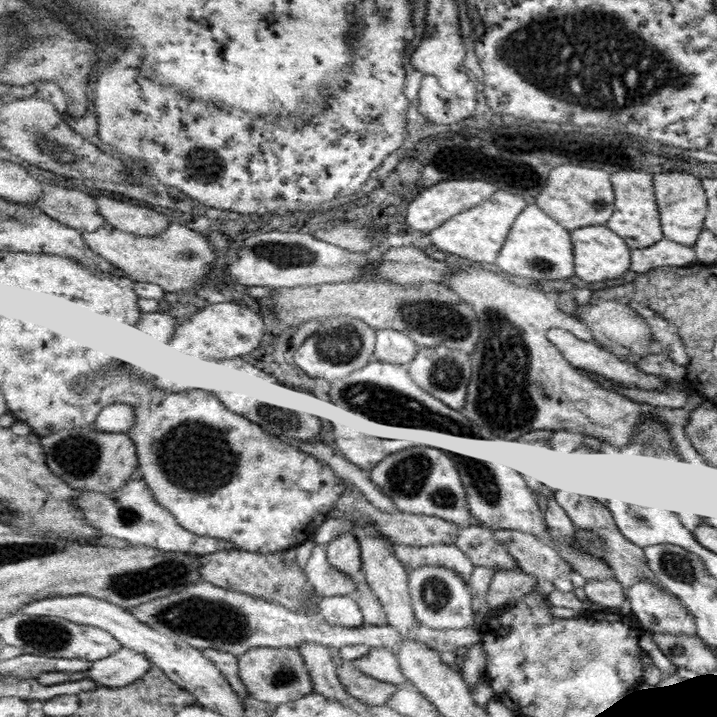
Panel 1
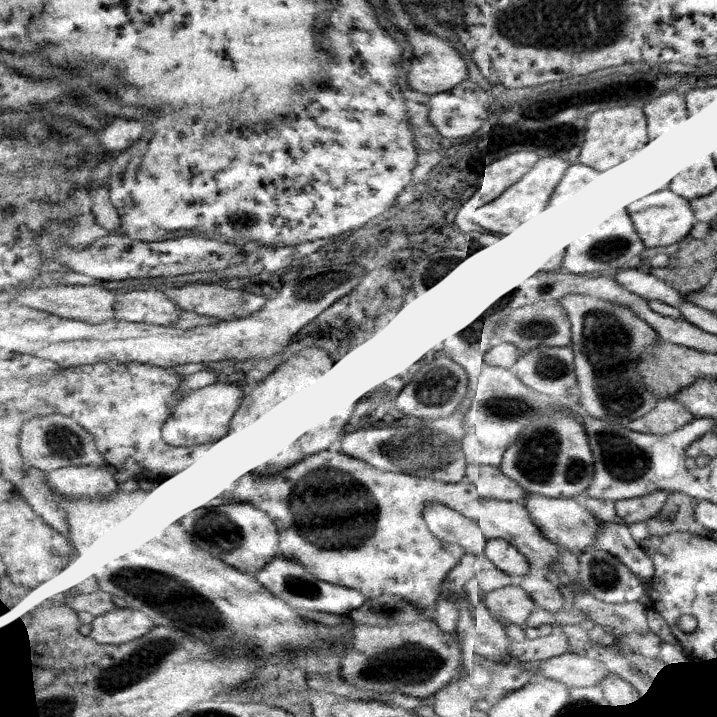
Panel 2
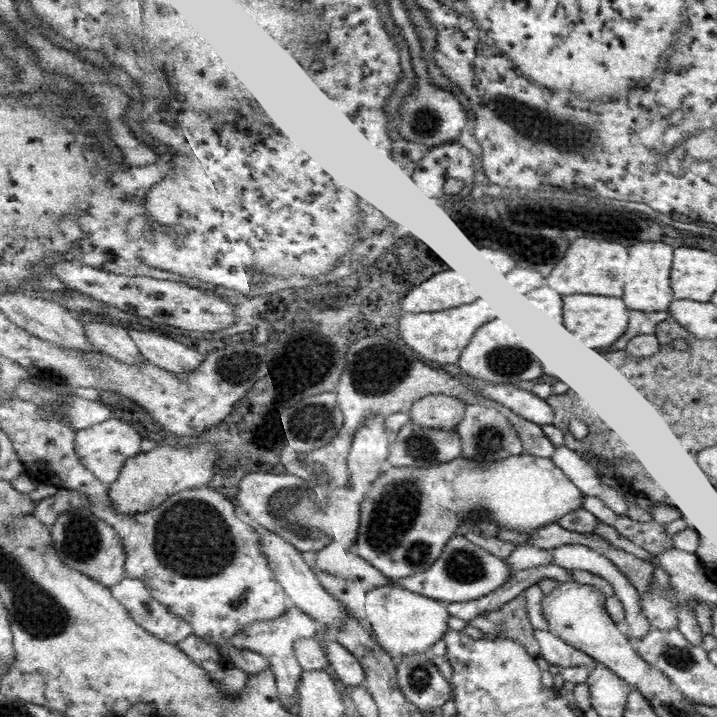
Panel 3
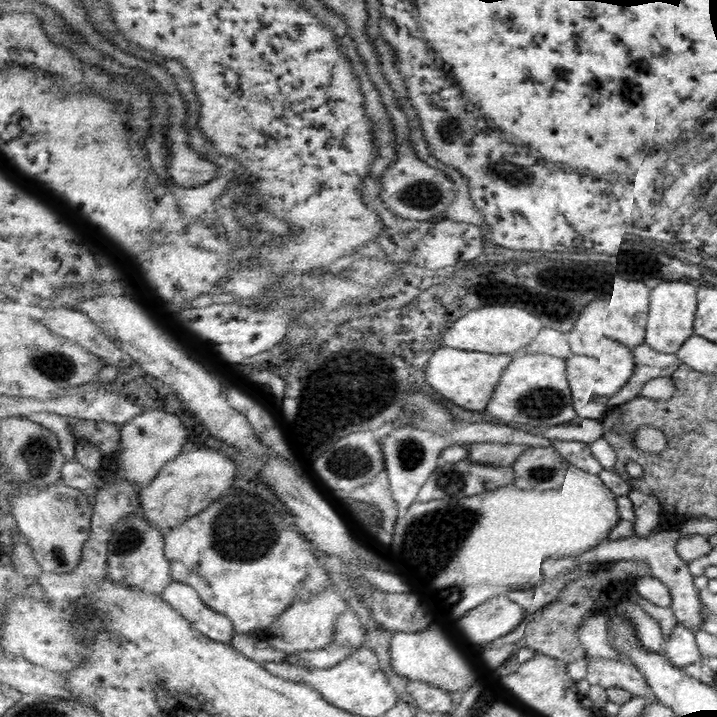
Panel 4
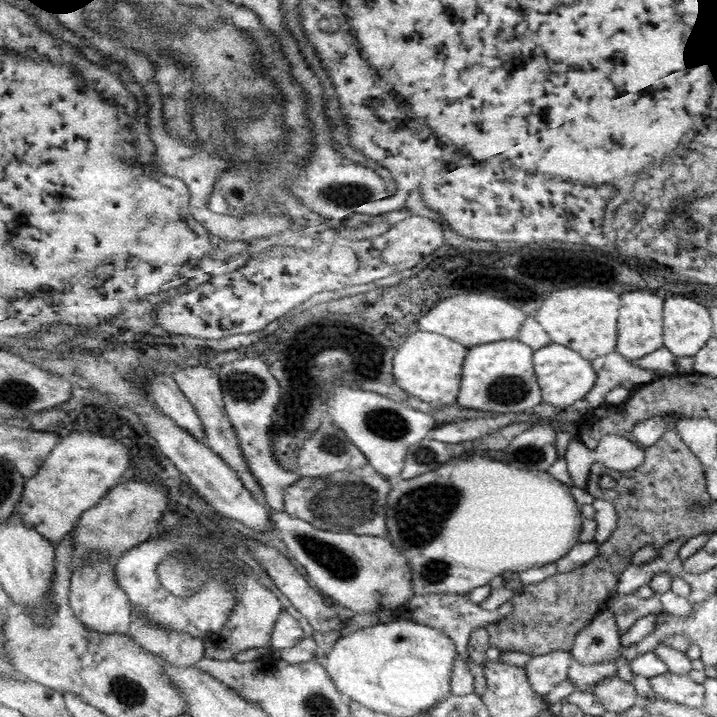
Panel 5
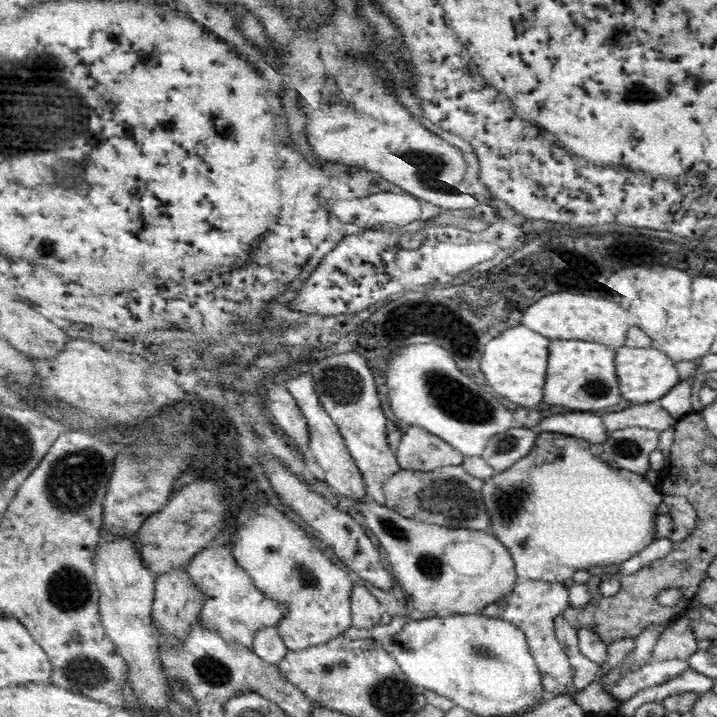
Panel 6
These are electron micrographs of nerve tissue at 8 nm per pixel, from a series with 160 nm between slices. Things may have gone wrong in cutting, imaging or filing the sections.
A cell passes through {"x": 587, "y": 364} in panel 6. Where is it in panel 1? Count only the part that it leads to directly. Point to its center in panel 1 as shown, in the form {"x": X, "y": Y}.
{"x": 540, "y": 248}

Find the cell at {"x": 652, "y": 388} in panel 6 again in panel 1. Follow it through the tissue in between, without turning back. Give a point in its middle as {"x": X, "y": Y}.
{"x": 601, "y": 255}

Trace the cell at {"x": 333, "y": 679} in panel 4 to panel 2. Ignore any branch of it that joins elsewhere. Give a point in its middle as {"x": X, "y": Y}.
{"x": 510, "y": 604}

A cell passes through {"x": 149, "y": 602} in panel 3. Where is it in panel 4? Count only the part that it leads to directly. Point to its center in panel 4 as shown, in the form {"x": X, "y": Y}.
{"x": 184, "y": 597}

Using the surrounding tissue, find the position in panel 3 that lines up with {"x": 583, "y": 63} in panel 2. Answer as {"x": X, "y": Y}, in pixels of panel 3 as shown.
{"x": 579, "y": 182}

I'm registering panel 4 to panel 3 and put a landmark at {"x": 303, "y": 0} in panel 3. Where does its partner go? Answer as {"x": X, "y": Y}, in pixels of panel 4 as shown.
{"x": 313, "y": 67}

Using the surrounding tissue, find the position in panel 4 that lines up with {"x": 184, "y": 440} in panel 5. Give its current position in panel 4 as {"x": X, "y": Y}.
{"x": 233, "y": 431}

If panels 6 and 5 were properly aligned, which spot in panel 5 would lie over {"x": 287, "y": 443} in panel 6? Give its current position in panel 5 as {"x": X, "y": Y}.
{"x": 196, "y": 463}

